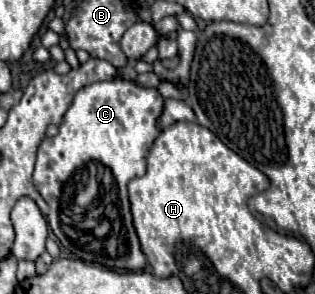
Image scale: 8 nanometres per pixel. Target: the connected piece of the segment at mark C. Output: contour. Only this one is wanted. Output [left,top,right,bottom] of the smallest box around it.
[34,77,164,271]

